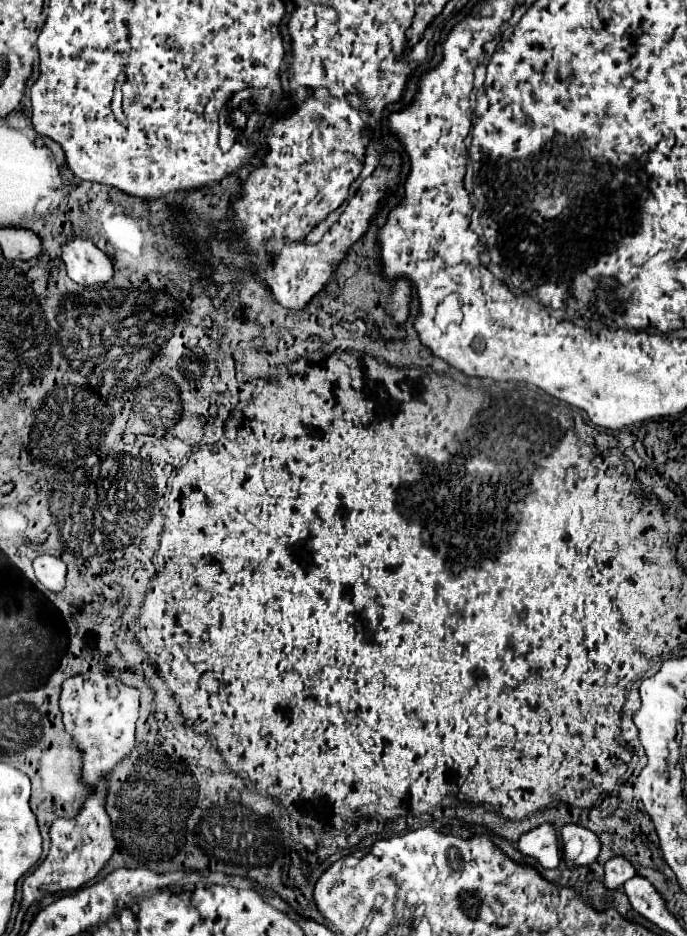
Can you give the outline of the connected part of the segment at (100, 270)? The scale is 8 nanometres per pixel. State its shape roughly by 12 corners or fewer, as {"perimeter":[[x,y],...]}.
{"perimeter":[[87,239],[63,247],[67,275],[83,287],[115,277],[111,259]]}

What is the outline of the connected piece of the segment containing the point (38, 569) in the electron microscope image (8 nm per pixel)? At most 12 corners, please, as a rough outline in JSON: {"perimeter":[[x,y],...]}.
{"perimeter":[[53,555],[33,561],[37,579],[49,591],[63,591],[67,567]]}

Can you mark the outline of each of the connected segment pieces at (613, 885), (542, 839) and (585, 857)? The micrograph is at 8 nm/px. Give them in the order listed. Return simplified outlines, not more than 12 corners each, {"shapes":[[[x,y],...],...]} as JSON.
{"shapes":[[[623,855],[605,863],[607,889],[619,889],[637,875],[635,865]],[[551,821],[521,835],[517,847],[545,869],[563,861]],[[575,823],[561,829],[569,865],[591,865],[601,853],[599,837]]]}

